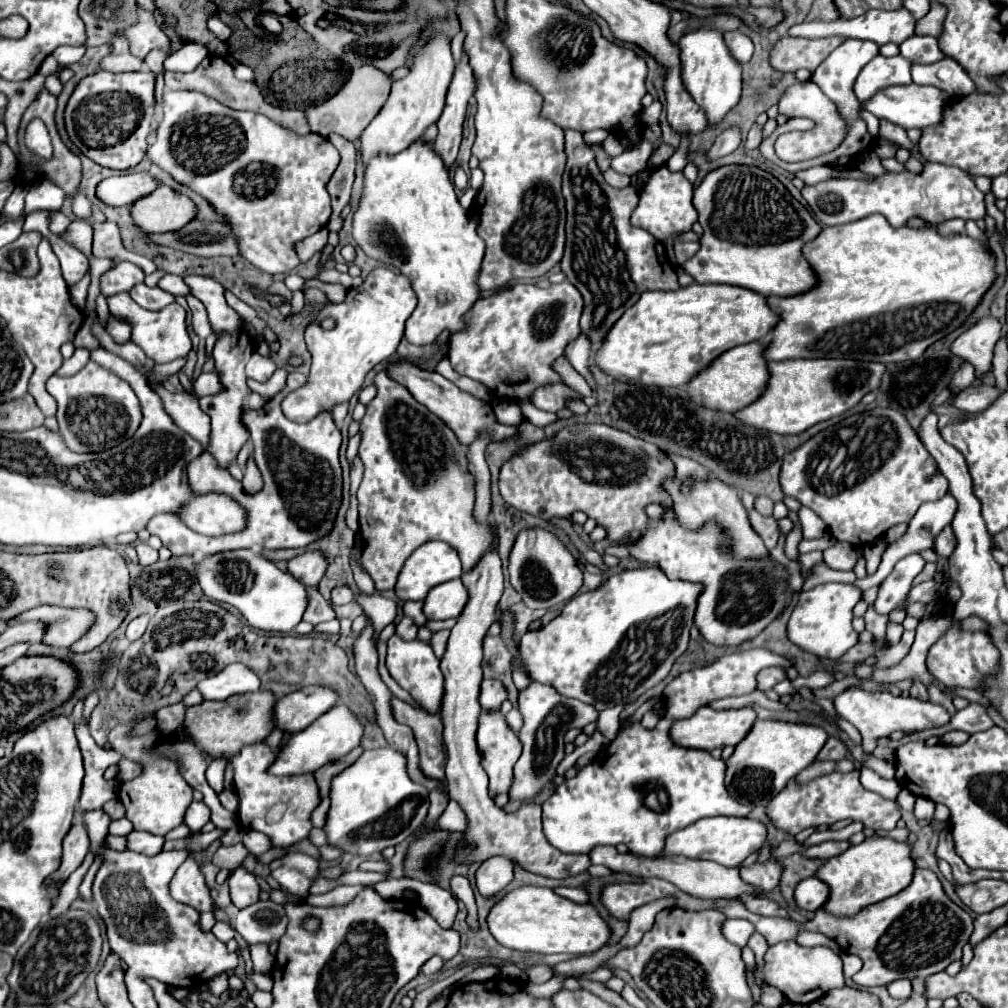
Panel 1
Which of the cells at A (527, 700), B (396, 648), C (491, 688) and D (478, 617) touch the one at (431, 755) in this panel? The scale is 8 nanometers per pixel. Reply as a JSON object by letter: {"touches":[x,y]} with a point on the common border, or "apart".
{"A":"apart","B":{"touches":[427,710]},"C":"apart","D":{"touches":[443,747]}}

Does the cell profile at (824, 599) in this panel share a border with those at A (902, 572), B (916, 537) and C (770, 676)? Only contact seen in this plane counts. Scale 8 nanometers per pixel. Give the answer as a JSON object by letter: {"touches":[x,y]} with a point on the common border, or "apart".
{"A":{"touches":[876,596]},"B":{"touches":[866,589]},"C":"apart"}

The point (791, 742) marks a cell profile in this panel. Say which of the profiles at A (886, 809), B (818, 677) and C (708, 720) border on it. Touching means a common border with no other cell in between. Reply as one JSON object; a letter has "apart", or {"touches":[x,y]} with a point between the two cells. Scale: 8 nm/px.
{"A":{"touches":[780,790]},"B":"apart","C":{"touches":[746,734]}}

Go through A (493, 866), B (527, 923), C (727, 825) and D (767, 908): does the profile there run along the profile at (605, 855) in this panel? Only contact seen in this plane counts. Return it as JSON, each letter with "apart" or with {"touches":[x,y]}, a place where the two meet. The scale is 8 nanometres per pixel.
{"A":"apart","B":"apart","C":{"touches":[699,859]},"D":{"touches":[751,895]}}

